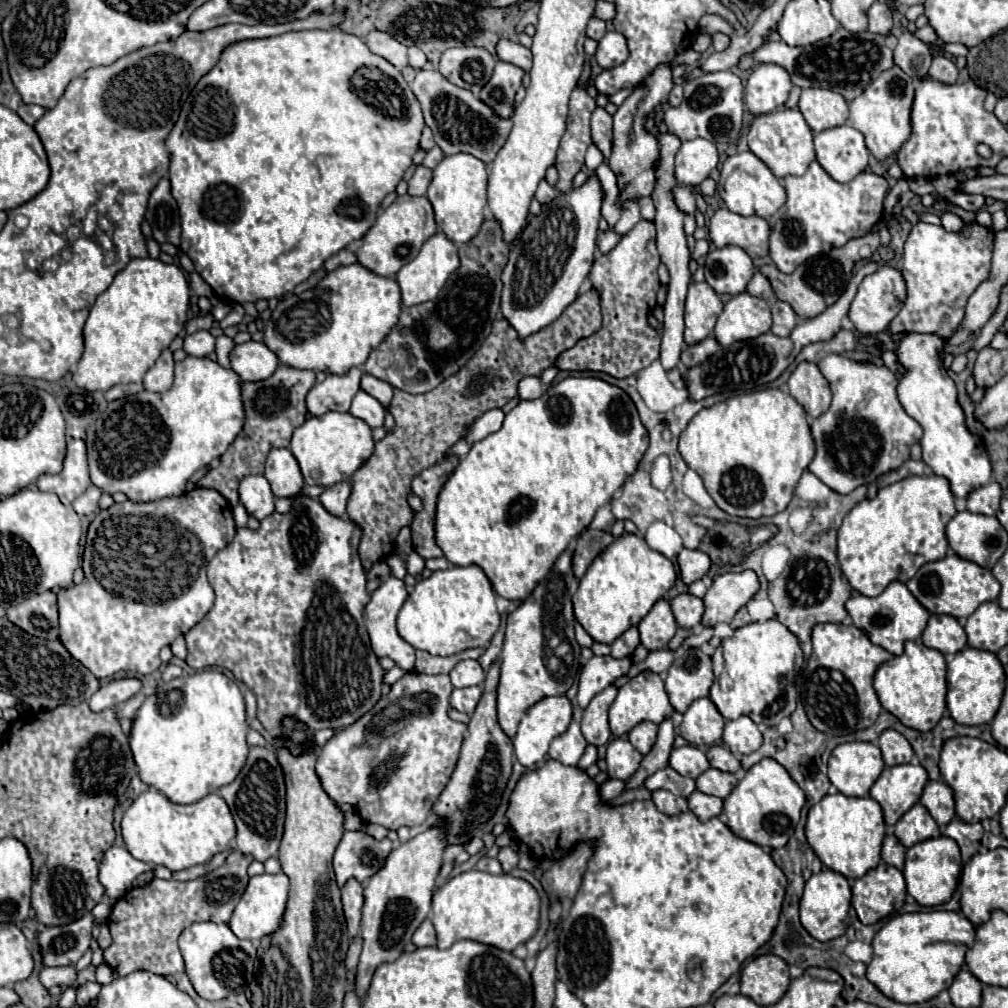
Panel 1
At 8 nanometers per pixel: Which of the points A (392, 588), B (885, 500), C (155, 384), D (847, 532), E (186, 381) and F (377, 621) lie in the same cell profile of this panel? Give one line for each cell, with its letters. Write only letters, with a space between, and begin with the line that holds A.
A F
B D
C
E

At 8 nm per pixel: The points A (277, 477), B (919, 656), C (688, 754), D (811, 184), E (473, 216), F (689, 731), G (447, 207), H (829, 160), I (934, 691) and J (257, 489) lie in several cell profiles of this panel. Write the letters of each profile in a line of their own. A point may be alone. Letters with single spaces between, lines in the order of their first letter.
A
B I
C
D
E G
F
H
J

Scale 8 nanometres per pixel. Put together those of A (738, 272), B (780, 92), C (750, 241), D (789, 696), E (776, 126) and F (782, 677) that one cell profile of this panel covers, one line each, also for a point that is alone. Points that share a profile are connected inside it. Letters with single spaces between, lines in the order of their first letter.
A
B
C
D F
E

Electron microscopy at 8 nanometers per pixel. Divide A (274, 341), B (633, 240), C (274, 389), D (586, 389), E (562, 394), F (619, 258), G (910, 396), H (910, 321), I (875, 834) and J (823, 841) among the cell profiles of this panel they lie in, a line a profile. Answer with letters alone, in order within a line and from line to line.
A
B F
C
D E
G
H
I J

